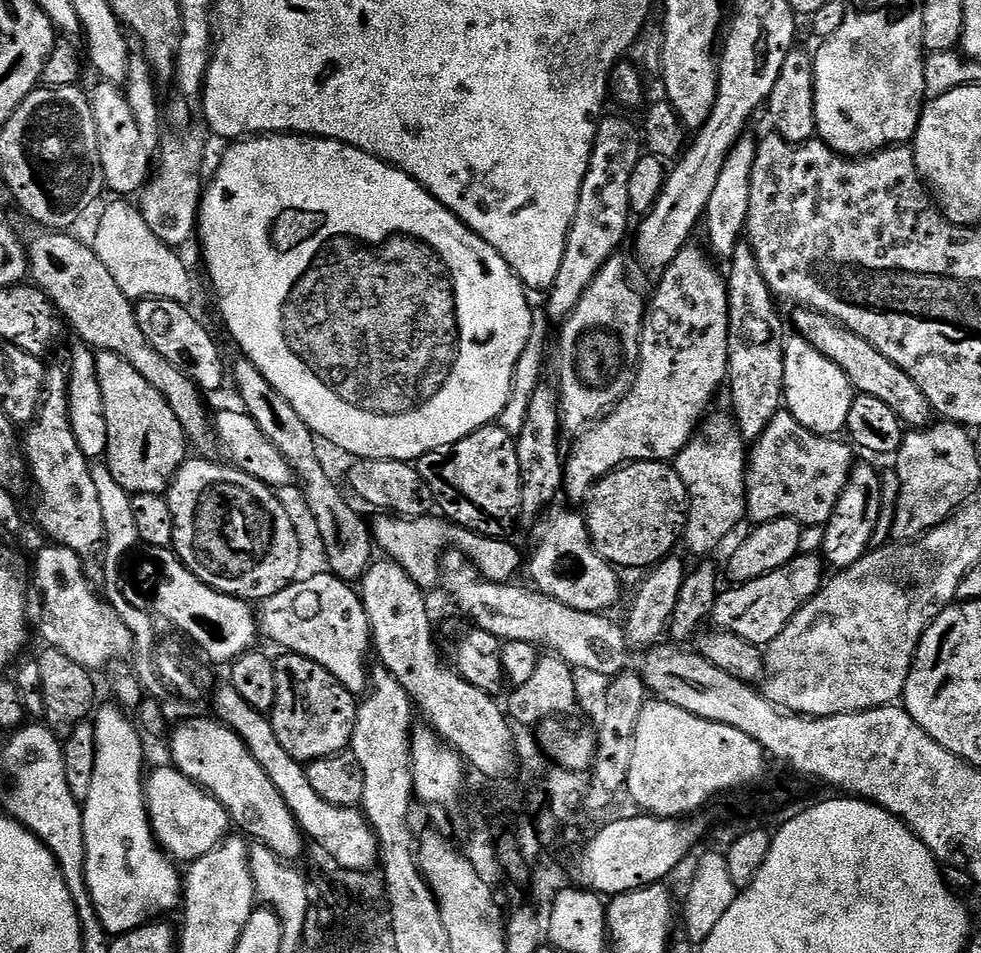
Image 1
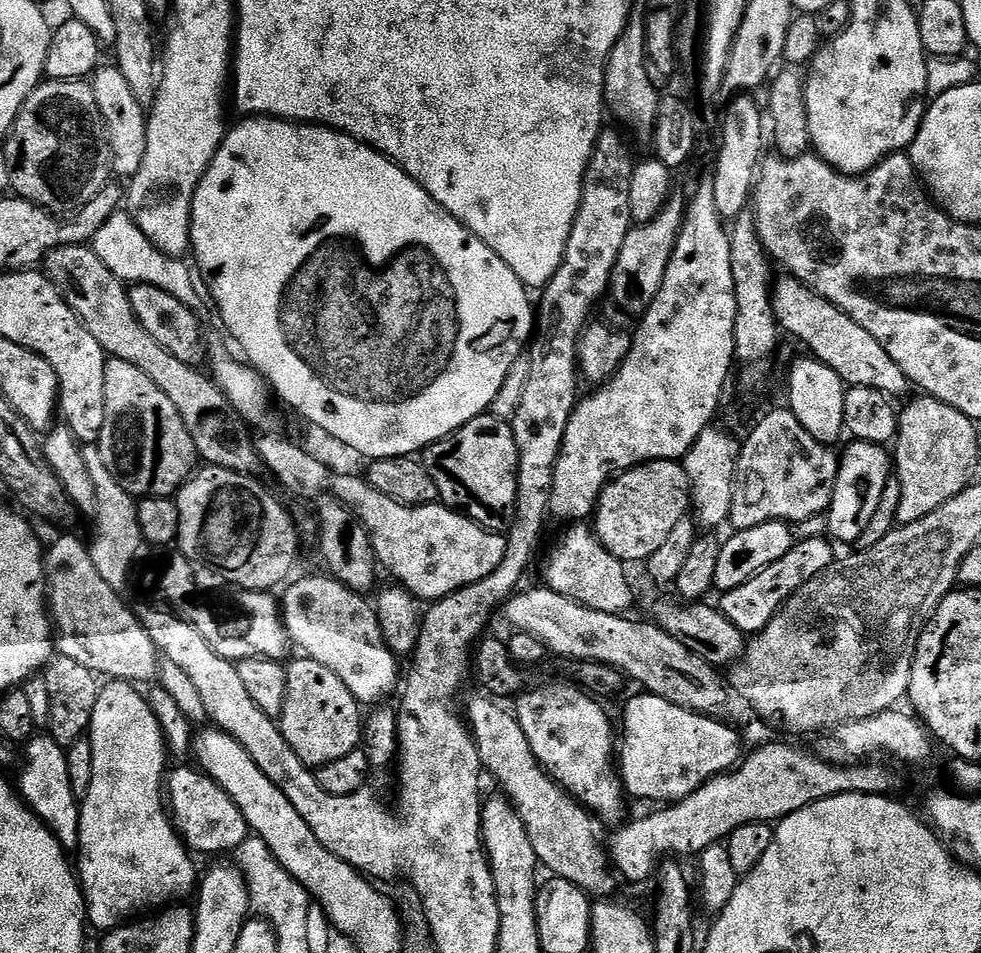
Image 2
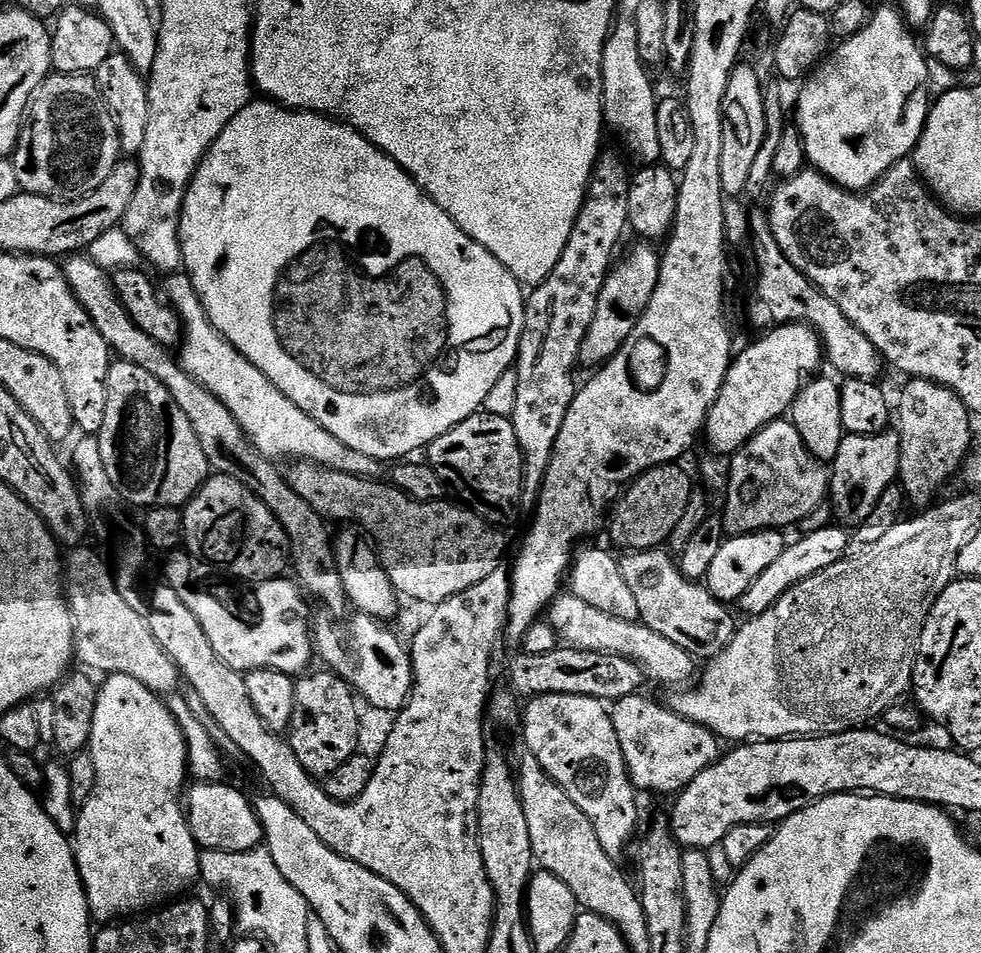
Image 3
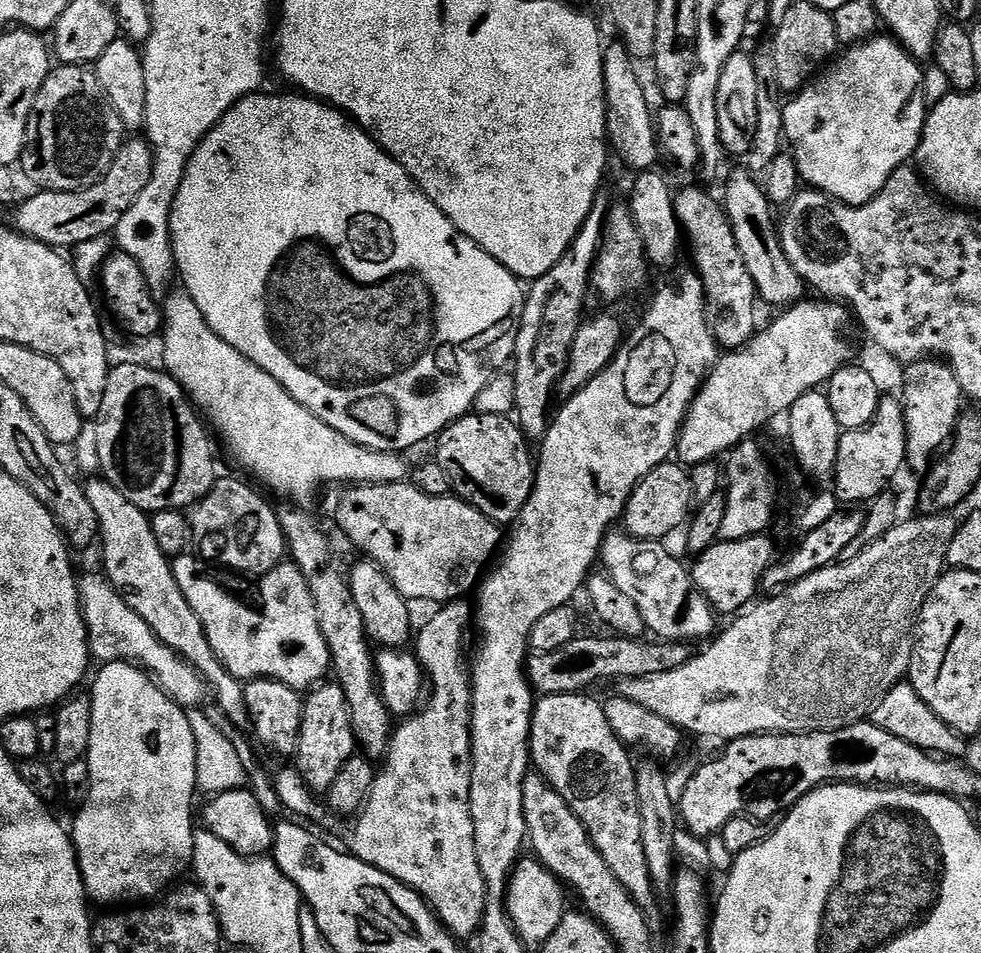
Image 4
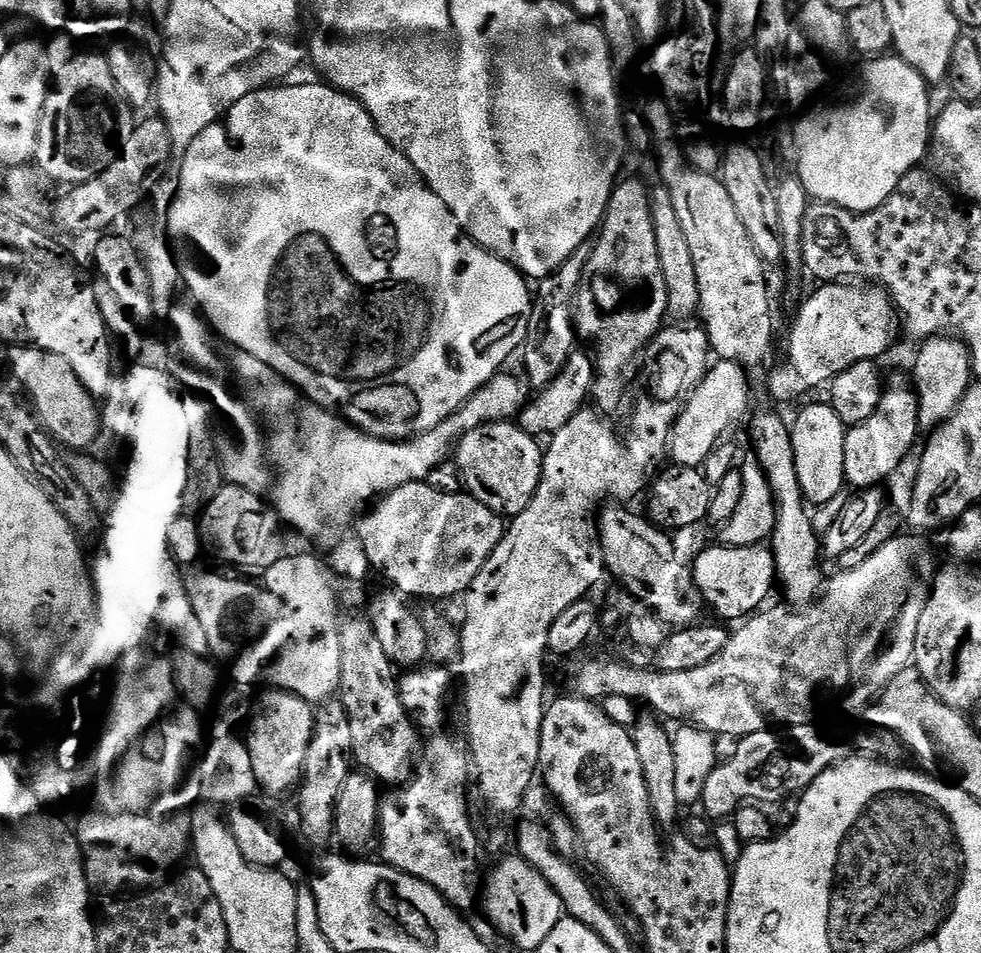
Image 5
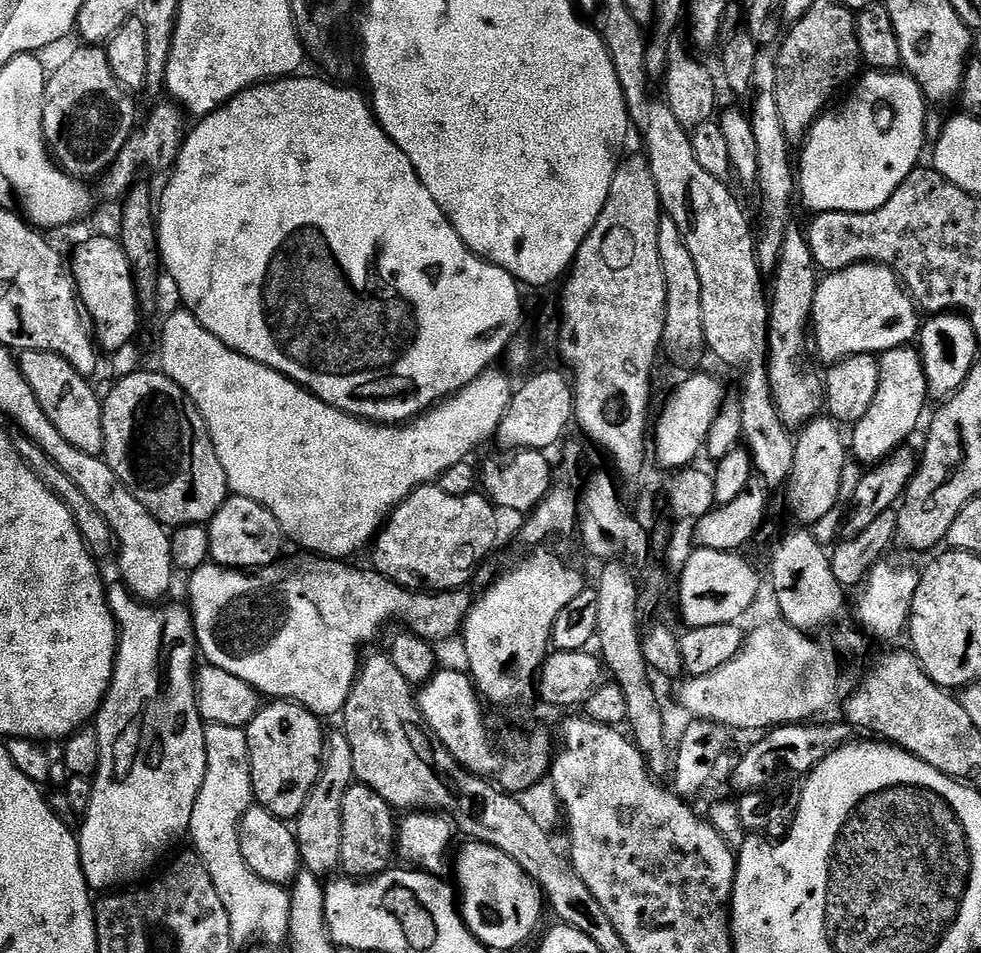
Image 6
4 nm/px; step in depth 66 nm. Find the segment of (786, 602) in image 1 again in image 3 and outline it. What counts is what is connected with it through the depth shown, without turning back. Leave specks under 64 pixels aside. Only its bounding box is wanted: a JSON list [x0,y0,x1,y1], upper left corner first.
[738,523,849,617]

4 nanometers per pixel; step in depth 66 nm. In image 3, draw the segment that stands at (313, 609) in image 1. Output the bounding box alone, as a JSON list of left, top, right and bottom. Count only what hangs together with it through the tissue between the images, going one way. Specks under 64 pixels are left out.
[314,615,412,714]

